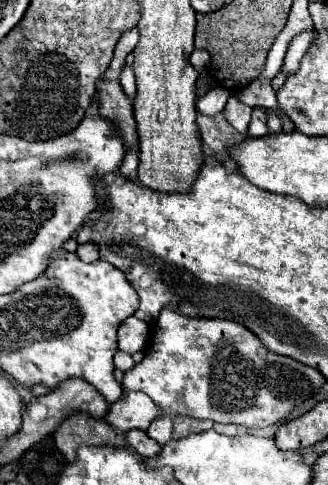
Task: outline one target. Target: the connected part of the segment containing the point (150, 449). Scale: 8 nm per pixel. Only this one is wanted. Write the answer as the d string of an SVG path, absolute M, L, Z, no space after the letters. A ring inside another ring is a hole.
M130 430L130 432L126 432L126 434L124 434L124 438L126 438L128 446L130 446L134 452L138 452L140 456L144 456L144 458L156 456L156 454L162 450L162 446L160 446L158 442L152 442L152 438L148 438L148 434L146 434L144 430Z

